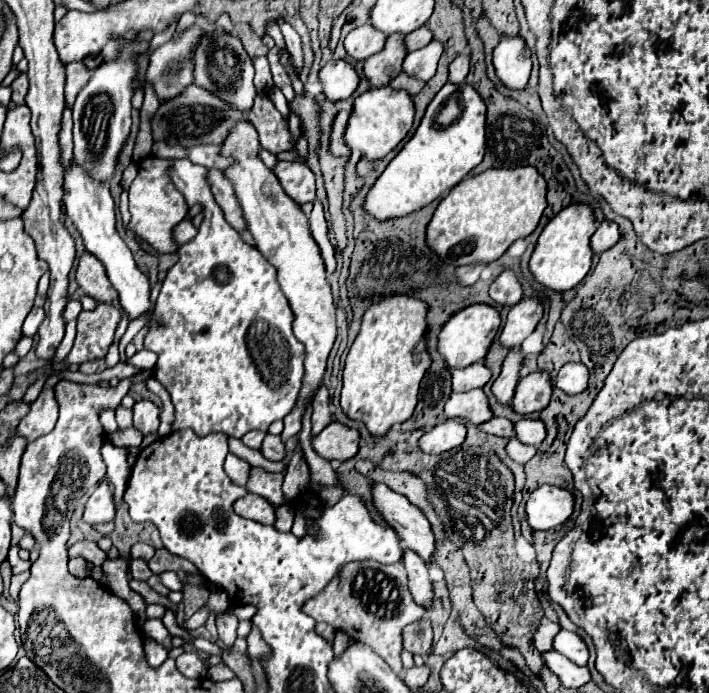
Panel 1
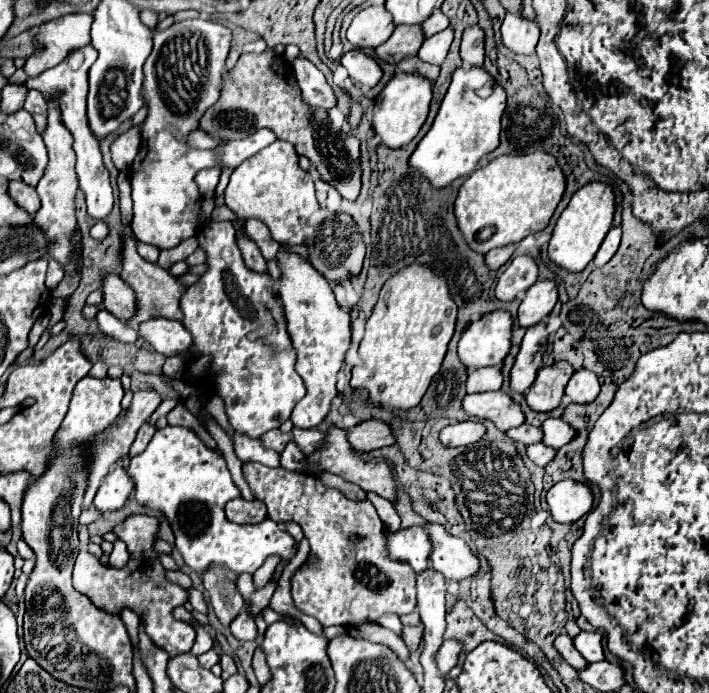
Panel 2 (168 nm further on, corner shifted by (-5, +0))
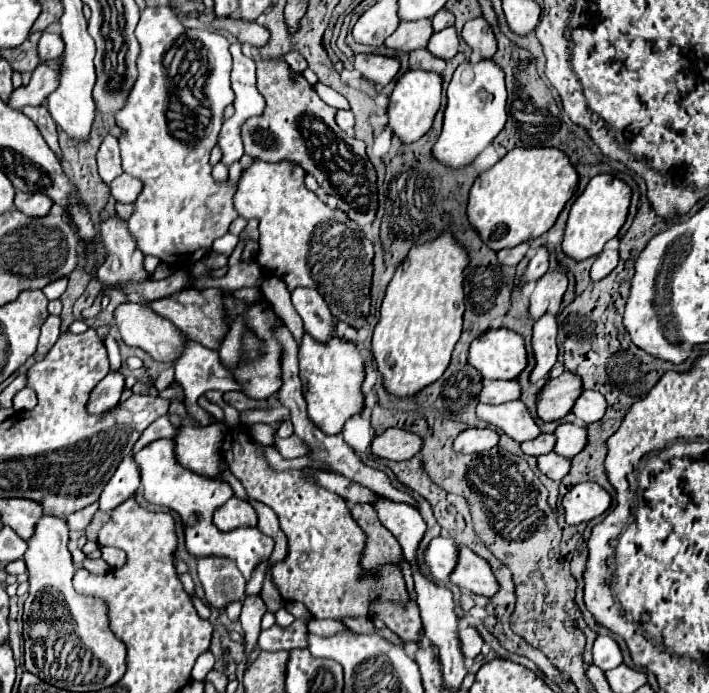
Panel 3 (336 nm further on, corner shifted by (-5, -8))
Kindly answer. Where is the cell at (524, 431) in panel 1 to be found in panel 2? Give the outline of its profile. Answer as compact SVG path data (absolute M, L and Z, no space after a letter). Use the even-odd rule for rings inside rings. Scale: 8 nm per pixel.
M549 418L541 424L541 432L543 432L543 444L551 446L551 448L561 448L561 444L569 442L573 438L573 430L561 420L561 418Z

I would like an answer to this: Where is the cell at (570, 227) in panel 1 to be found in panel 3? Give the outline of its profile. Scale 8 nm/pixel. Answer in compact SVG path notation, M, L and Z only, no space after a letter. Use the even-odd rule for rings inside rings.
M597 174L589 180L585 192L573 202L567 228L565 228L565 238L563 238L563 252L571 256L573 260L585 260L593 254L599 254L609 238L615 238L621 226L627 220L631 204L631 188L609 174Z

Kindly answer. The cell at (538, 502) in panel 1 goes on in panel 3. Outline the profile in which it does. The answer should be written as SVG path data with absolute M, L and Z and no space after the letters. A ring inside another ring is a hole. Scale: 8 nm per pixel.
M585 482L573 486L561 504L565 508L565 520L569 524L581 524L601 516L611 506L611 496L599 484Z

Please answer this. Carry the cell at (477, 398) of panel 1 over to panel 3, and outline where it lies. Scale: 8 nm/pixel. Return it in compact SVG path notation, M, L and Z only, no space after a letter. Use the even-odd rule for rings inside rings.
M521 400L499 404L499 406L479 404L477 406L477 416L483 422L503 430L515 442L535 440L541 434L539 426L535 424L535 420L529 414L529 408Z

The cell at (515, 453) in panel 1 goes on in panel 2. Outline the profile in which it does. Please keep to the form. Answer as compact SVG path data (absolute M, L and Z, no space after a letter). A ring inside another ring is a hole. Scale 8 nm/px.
M543 442L529 444L529 446L527 446L527 456L529 456L529 460L531 460L533 464L537 464L537 466L545 466L545 464L549 464L549 460L553 460L553 456L555 456L555 448L545 446Z

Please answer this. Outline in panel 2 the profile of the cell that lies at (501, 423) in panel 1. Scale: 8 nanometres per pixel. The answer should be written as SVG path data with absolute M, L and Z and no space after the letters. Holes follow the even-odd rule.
M521 424L521 426L517 426L517 428L509 428L507 432L505 432L511 440L515 440L515 442L521 442L521 444L535 444L535 442L539 442L541 440L541 428L533 428L533 426L529 426L529 424Z

